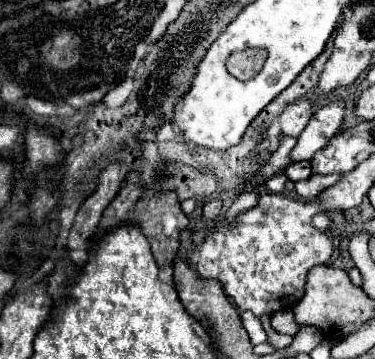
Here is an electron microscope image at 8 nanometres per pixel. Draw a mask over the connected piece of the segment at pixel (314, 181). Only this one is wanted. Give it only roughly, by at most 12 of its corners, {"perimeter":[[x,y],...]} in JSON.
{"perimeter":[[313,174],[296,182],[296,194],[314,198],[324,188],[340,182],[342,174]]}

